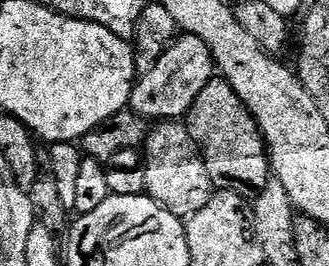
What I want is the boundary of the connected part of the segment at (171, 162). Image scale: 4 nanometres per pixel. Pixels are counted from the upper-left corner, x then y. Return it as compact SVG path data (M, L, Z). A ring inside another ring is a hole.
M175 120L154 123L150 127L149 137L145 139L143 155L145 155L143 163L146 176L145 192L168 212L188 218L199 214L199 210L203 210L203 206L211 202L215 191L213 179L211 174L207 174L201 149L184 123Z

